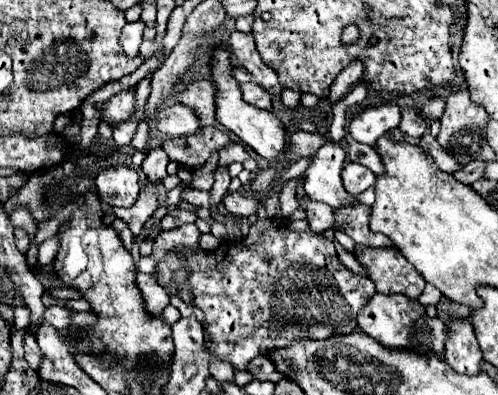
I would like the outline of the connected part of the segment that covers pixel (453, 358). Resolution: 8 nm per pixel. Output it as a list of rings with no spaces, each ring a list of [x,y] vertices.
[[[452,322],[448,326],[446,336],[446,362],[458,374],[480,374],[482,368],[482,352],[476,342],[474,330],[470,322]]]

